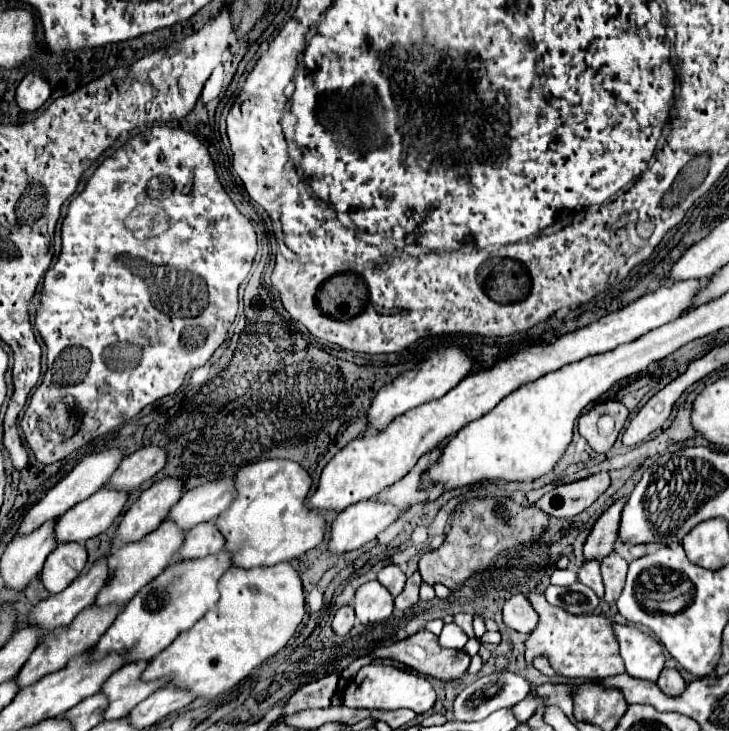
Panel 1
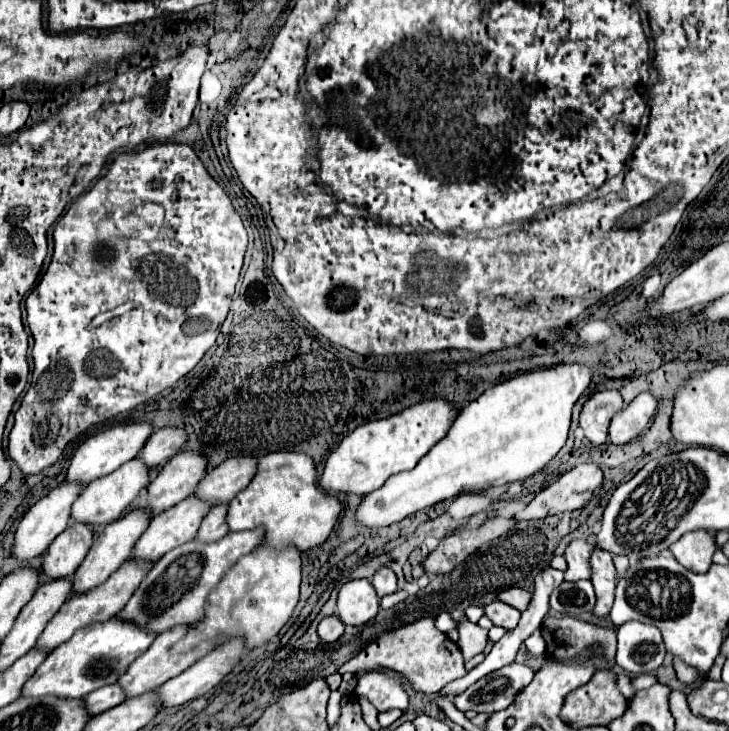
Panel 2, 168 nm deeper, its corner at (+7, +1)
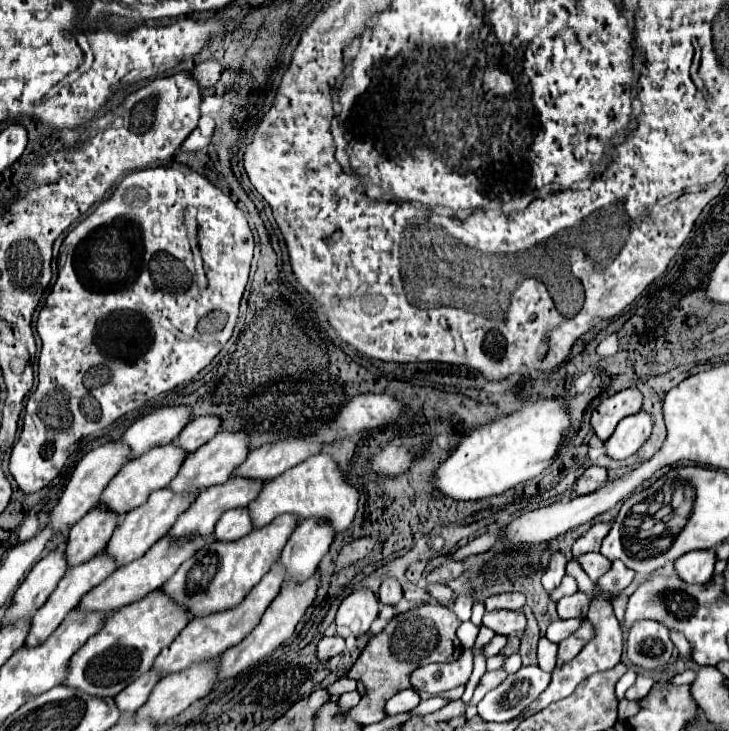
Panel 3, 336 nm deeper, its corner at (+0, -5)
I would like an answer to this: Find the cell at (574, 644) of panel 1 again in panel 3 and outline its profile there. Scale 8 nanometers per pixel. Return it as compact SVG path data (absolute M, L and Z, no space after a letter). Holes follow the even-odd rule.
M503 593L503 595L493 595L491 599L485 601L485 609L487 611L495 611L495 609L523 609L527 603L523 593Z

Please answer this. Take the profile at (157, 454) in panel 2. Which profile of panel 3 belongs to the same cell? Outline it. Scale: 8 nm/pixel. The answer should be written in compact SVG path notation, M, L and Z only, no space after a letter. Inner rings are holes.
M209 415L197 417L183 427L183 431L179 433L179 437L173 443L181 447L185 453L193 453L219 431L219 425L221 425L219 417L209 417Z

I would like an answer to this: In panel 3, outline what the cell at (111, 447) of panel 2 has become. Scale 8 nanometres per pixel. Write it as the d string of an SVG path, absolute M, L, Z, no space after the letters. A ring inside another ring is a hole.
M161 407L139 421L135 421L119 439L129 447L129 459L147 453L153 447L163 447L171 443L179 431L189 423L189 407Z

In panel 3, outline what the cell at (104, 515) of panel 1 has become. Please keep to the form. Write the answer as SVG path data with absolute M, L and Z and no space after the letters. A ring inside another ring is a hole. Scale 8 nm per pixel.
M173 443L163 445L163 447L155 447L151 451L147 451L145 455L141 455L139 459L131 459L123 465L123 469L109 481L107 489L103 491L103 497L99 499L99 507L103 509L111 509L117 515L125 515L129 511L133 511L135 507L143 505L151 491L169 487L171 479L177 475L183 459L187 457L187 453L179 451L179 447L175 447Z

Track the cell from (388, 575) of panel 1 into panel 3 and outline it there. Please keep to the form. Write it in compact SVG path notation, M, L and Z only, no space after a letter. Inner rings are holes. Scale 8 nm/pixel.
M387 577L387 579L381 583L377 597L379 597L379 601L381 601L381 603L397 605L397 603L399 603L399 599L403 597L403 591L401 591L399 581L397 581L397 579L393 579L393 577Z

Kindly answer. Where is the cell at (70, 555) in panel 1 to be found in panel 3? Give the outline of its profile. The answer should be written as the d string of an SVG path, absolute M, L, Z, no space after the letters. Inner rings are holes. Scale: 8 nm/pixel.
M101 507L91 509L81 521L77 521L71 527L71 533L67 539L65 557L67 557L69 567L87 563L101 549L105 549L111 533L117 527L115 521L117 521L117 515Z

